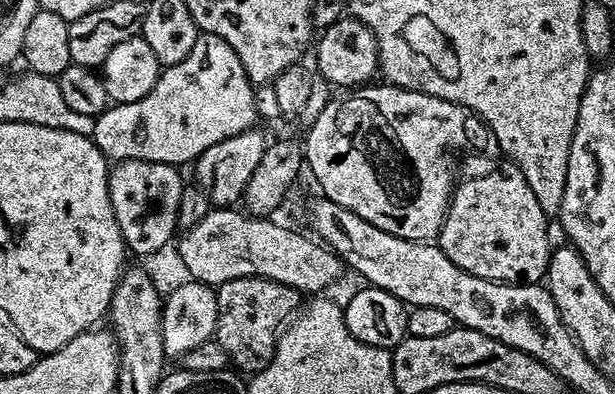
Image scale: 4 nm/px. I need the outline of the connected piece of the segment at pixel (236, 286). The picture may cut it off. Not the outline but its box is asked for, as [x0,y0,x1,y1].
[214,277,299,372]

